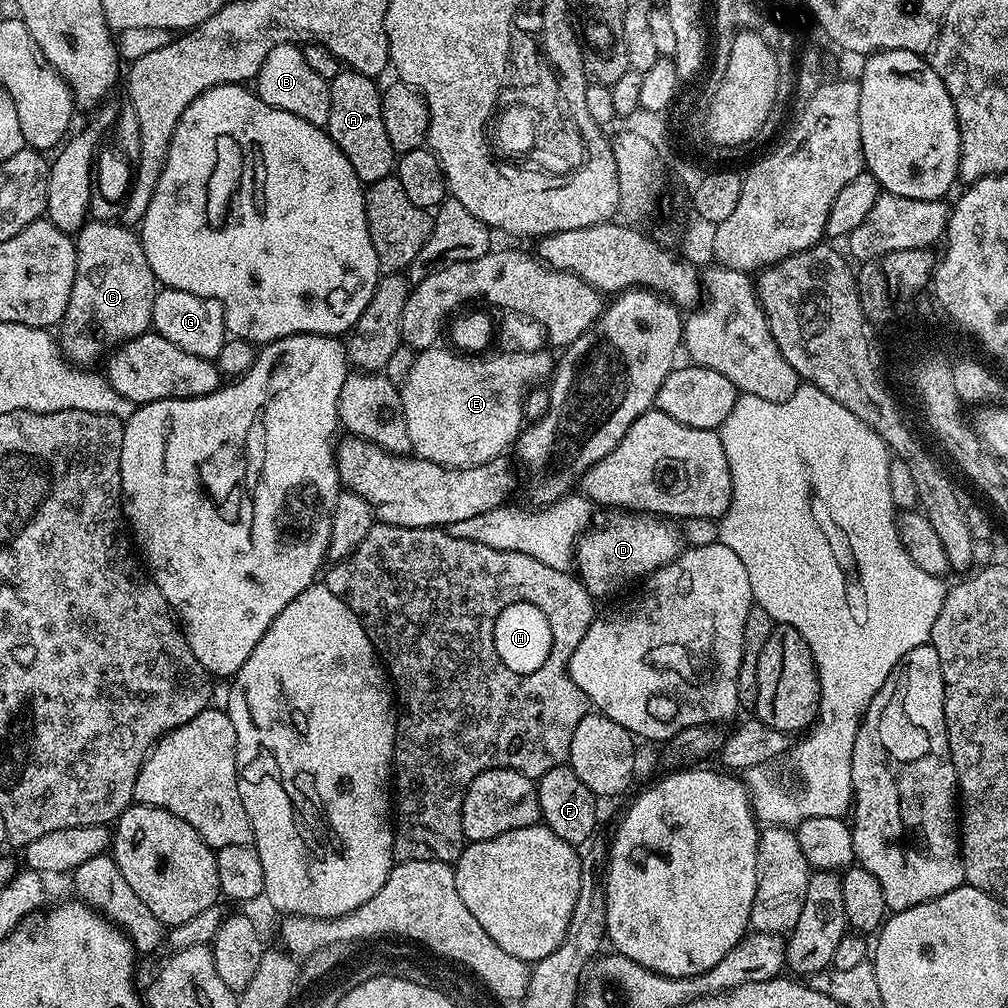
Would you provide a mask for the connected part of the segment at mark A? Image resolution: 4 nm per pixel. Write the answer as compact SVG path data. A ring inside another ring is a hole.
M342 70L328 85L330 94L330 114L326 131L338 150L350 158L354 174L358 174L360 183L367 186L382 178L393 175L398 159L390 138L386 138L386 126L382 126L381 89L373 77L358 74L351 70Z

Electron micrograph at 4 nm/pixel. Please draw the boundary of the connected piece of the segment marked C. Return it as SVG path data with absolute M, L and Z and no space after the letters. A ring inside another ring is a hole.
M89 219L79 232L74 236L76 242L76 273L74 274L74 286L70 290L70 302L66 306L66 314L64 319L58 325L58 343L61 352L72 364L76 366L96 366L96 364L105 359L106 353L123 344L126 340L133 340L136 336L142 335L143 332L149 331L152 328L152 311L154 310L154 298L158 291L158 281L154 270L150 270L150 262L146 262L146 250L142 246L139 235L131 228L125 228L119 222L111 224L108 220Z

